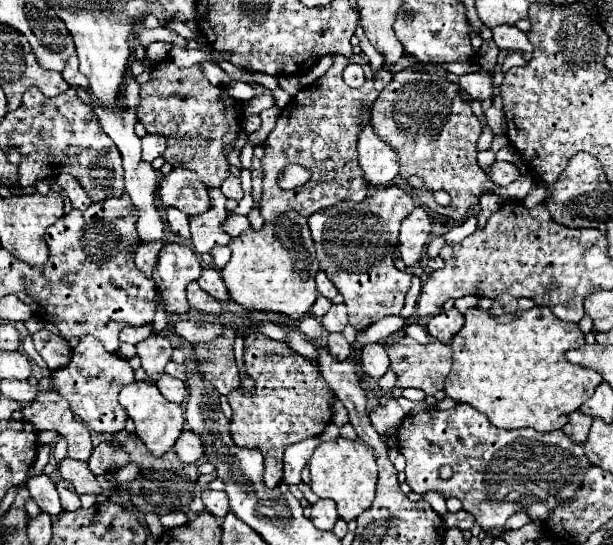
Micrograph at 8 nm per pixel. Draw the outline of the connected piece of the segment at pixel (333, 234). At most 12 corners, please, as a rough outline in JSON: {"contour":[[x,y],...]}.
{"contour":[[385,185],[309,217],[319,267],[363,329],[399,315],[413,197]]}

